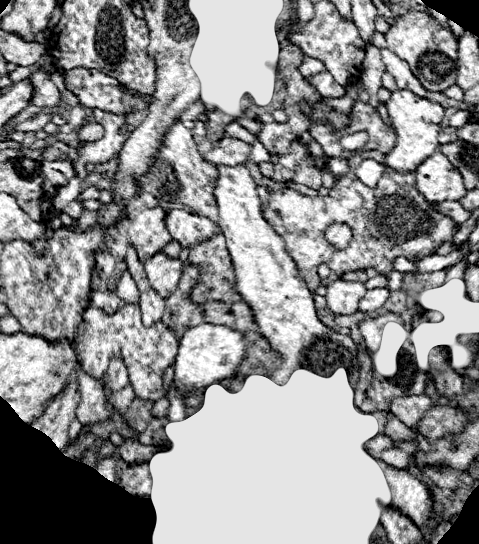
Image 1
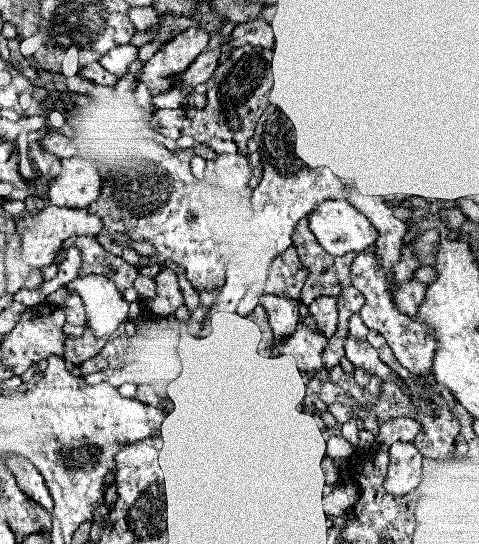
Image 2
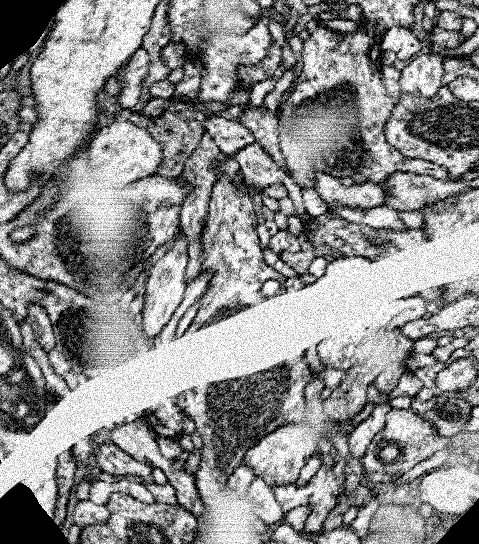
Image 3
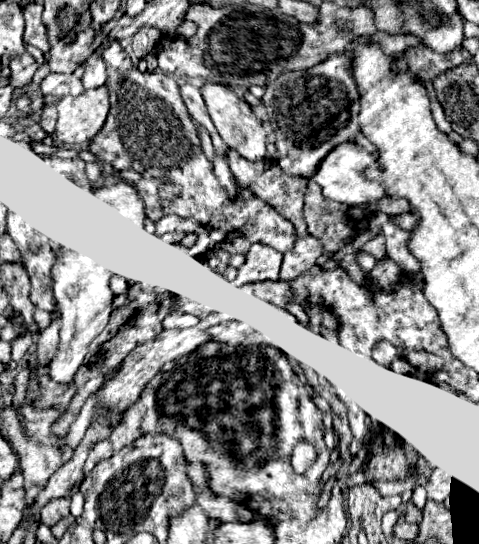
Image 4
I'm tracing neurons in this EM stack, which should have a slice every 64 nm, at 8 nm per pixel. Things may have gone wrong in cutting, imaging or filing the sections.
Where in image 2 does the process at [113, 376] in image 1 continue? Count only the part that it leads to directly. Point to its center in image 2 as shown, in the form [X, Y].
[407, 297]

